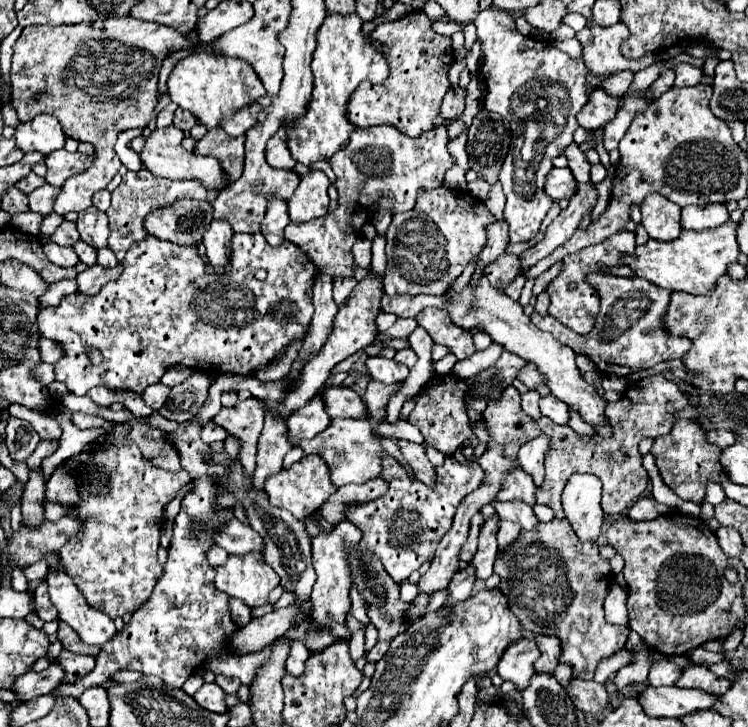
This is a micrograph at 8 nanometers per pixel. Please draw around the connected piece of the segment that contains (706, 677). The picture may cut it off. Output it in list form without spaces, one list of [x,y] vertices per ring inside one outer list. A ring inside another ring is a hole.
[[[689,666],[689,668],[683,670],[683,674],[675,682],[675,686],[679,686],[679,688],[699,688],[707,694],[721,696],[721,694],[725,694],[725,690],[729,690],[731,680],[729,678],[717,678],[705,666]]]

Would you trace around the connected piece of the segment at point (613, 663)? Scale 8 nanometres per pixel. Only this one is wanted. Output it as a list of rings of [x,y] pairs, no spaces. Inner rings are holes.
[[[619,650],[615,652],[611,658],[603,658],[599,664],[597,664],[597,670],[595,670],[595,682],[599,684],[605,684],[605,680],[613,674],[617,674],[623,666],[627,666],[629,662],[633,662],[633,652],[631,650]]]

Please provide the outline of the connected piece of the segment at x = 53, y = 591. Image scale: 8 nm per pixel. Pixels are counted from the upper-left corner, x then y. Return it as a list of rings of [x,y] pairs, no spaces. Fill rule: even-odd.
[[[61,562],[49,566],[47,584],[49,584],[49,598],[51,598],[51,602],[53,602],[53,606],[57,608],[57,614],[59,614],[57,618],[59,618],[61,622],[69,624],[69,626],[79,634],[79,638],[81,638],[83,642],[103,646],[109,638],[113,638],[113,634],[117,632],[115,624],[113,624],[114,621],[109,618],[105,612],[93,610],[93,608],[85,602],[83,594],[77,590],[75,582],[73,582],[71,576],[65,572],[65,568],[63,568]]]

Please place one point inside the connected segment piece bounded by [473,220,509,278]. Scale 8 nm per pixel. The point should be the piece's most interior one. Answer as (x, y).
(497, 238)

